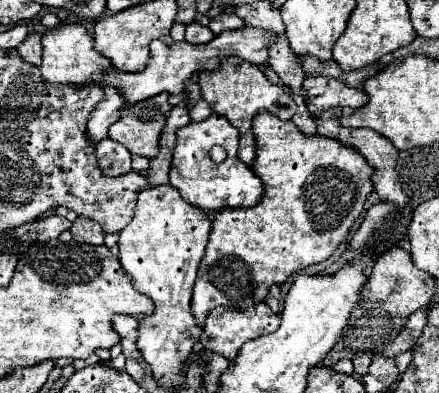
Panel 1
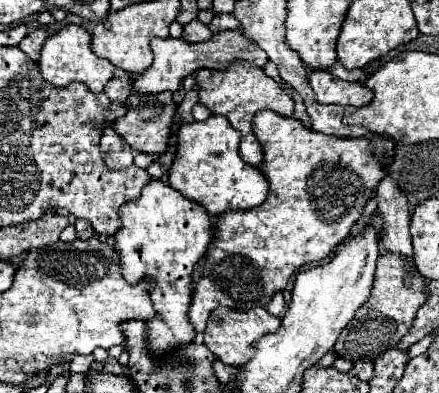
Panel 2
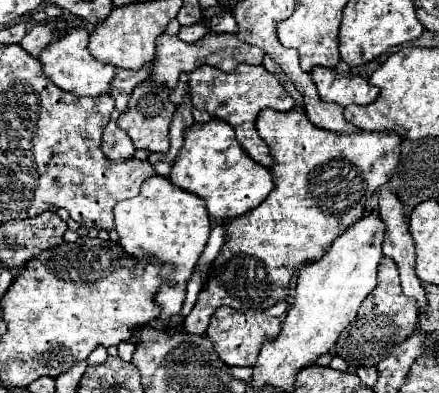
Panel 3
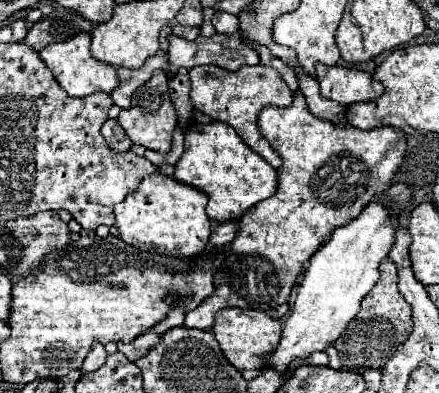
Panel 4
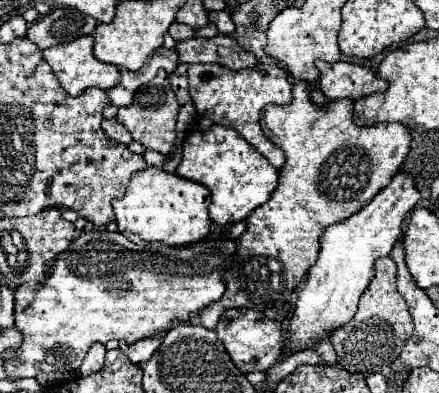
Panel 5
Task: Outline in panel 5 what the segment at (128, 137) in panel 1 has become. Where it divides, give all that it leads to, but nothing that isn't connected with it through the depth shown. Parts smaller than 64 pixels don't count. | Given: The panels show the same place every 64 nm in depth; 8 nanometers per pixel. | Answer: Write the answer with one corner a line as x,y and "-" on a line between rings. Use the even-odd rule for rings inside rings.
160,70
152,82
148,82
144,88
138,88
134,94
134,102
128,108
120,108
116,120
126,126
126,130
132,134
136,142
140,142
148,150
156,150
160,154
170,154
174,150
176,142
176,116
178,116
178,102
176,96
168,84
168,74

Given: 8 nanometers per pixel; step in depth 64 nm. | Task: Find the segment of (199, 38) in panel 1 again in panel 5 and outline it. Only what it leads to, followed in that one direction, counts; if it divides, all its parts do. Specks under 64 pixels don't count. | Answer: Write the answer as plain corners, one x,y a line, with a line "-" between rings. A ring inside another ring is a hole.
172,22
168,32
172,32
172,38
174,40
188,40
188,38
194,38
196,36
196,30
194,28
190,28
186,24
178,24
178,22

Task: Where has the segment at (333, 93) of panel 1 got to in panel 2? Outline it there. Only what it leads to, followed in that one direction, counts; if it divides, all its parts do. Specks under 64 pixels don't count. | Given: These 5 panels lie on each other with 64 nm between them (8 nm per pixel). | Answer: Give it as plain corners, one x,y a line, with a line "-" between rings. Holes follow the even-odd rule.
324,70
310,72
308,84
312,86
316,102
320,104
340,104
360,108
372,100
372,90
368,90
366,86
338,80
336,76

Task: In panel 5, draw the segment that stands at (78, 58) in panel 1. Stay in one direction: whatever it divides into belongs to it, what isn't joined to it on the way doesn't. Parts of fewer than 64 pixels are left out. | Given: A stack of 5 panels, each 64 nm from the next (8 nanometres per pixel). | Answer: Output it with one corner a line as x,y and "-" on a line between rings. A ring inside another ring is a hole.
80,36
80,38
72,40
72,42
58,44
58,46
52,46
52,48
42,52
44,60
50,64
54,76
58,78
60,86
70,96
80,96
84,90
94,88
94,86
102,88
102,90
110,90
110,88
114,88
120,82
118,68
112,66
112,64
104,64
104,62
96,60
94,54
92,54
92,46
94,46
94,38
92,36

